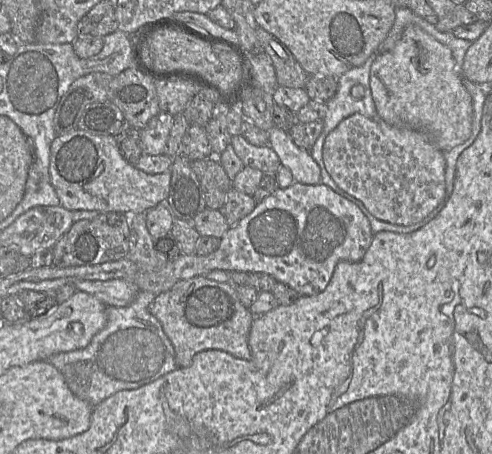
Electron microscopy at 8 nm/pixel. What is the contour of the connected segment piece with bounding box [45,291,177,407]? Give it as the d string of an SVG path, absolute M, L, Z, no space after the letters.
M139 291L127 306L108 306L106 325L83 349L62 352L47 360L64 377L69 389L92 407L122 390L137 389L177 368L175 351L158 319L149 311L156 294Z

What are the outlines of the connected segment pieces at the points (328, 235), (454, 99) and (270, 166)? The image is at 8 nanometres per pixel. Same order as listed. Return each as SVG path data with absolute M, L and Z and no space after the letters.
M294 182L285 189L278 188L258 203L250 214L230 227L220 239L217 250L204 256L180 254L175 259L169 260L161 268L160 274L183 280L205 276L212 270L267 273L278 282L294 289L300 296L312 296L319 294L327 287L339 262L361 261L373 236L369 220L358 205L322 183L309 185Z
M408 25L404 29L401 38L391 50L377 53L370 68L370 89L377 113L382 120L394 127L409 128L424 133L425 136L441 151L449 151L464 143L471 134L473 119L472 98L463 84L462 75L455 72L455 60L452 51L447 46L441 44L433 36L422 30L419 26Z
M242 135L232 136L230 145L245 166L259 169L265 175L275 175L282 165L270 145L252 145Z

